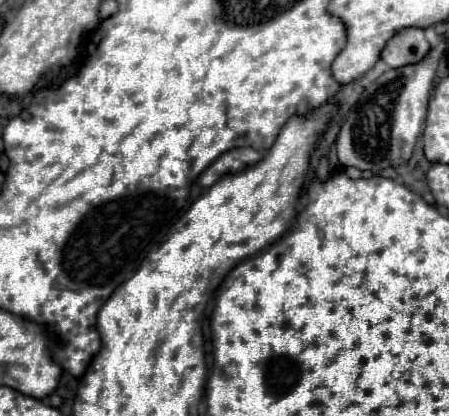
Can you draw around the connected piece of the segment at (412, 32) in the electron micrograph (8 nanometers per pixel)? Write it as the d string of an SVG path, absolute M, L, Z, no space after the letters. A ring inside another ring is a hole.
M406 27L402 31L398 31L382 49L380 59L396 69L396 67L404 67L410 63L418 63L426 53L430 51L430 43L424 39L422 29L418 27Z

